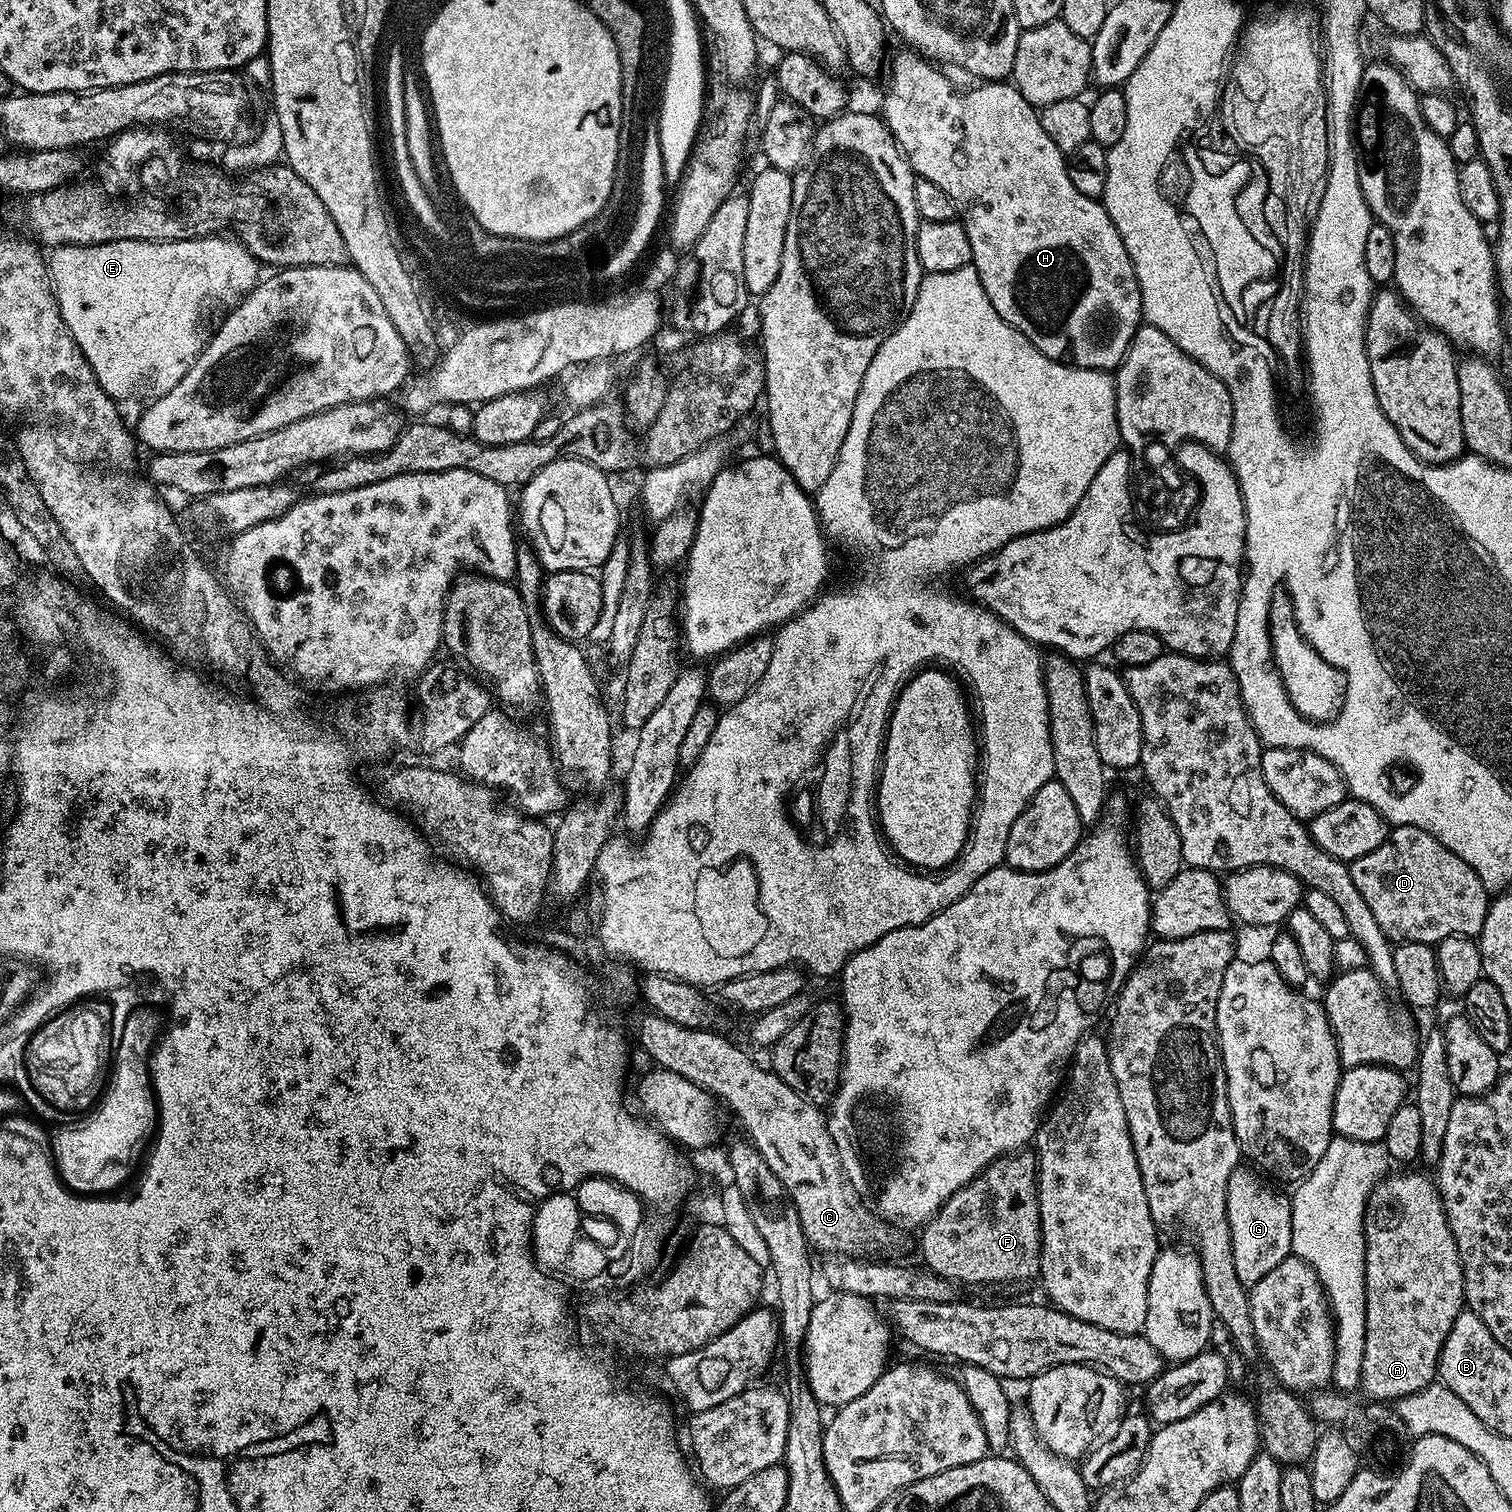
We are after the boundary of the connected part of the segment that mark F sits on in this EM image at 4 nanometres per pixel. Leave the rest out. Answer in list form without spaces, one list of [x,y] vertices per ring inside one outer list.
[[[1021,1150],[1015,1154],[1009,1154],[1001,1159],[995,1160],[991,1166],[984,1169],[980,1175],[975,1176],[962,1190],[958,1190],[947,1202],[937,1210],[935,1216],[923,1225],[920,1236],[920,1252],[924,1255],[923,1263],[928,1271],[941,1276],[943,1280],[951,1280],[960,1284],[1004,1284],[1007,1280],[1028,1280],[1035,1277],[1040,1270],[1040,1203],[1036,1193],[1036,1174],[1038,1171],[1038,1160],[1031,1151]]]

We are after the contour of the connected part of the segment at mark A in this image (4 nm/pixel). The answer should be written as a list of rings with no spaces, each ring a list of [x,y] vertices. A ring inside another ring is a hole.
[[[1404,1170],[1401,1176],[1389,1174],[1377,1184],[1370,1198],[1366,1202],[1364,1211],[1364,1241],[1366,1242],[1366,1258],[1364,1259],[1364,1273],[1366,1274],[1366,1346],[1362,1354],[1362,1378],[1360,1388],[1366,1395],[1372,1396],[1376,1402],[1395,1402],[1415,1392],[1427,1388],[1437,1379],[1440,1366],[1440,1351],[1450,1334],[1452,1324],[1458,1318],[1458,1314],[1465,1311],[1464,1302],[1464,1267],[1458,1254],[1458,1246],[1454,1242],[1454,1234],[1448,1225],[1448,1219],[1442,1206],[1440,1189],[1431,1175],[1423,1176],[1416,1170]]]

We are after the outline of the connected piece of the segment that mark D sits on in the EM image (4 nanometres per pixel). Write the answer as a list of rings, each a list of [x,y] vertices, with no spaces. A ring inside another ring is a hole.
[[[1405,824],[1393,827],[1378,850],[1370,850],[1370,854],[1351,861],[1350,871],[1354,886],[1358,886],[1358,894],[1362,894],[1378,926],[1382,926],[1382,934],[1386,934],[1393,945],[1418,942],[1435,946],[1451,936],[1479,937],[1488,913],[1490,893],[1478,874],[1474,874],[1458,854],[1442,846],[1442,842],[1426,830]]]

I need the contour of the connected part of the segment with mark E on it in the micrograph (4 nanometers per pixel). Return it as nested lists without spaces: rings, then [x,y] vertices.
[[[215,234],[212,236],[194,238],[188,241],[156,241],[156,240],[116,240],[106,244],[64,244],[60,247],[53,247],[50,259],[47,261],[52,290],[56,294],[56,301],[60,307],[62,318],[70,330],[76,345],[82,350],[82,354],[90,362],[102,390],[117,402],[128,400],[131,396],[148,396],[147,398],[160,397],[167,394],[178,382],[181,382],[183,375],[194,365],[195,360],[203,351],[206,343],[204,334],[204,307],[207,304],[228,304],[237,305],[241,299],[256,287],[262,276],[262,264],[255,259],[247,246],[236,238],[227,240],[227,235]]]

